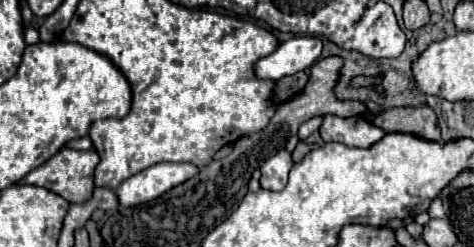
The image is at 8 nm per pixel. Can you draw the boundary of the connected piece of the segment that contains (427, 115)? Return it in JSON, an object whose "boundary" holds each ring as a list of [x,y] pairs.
{"boundary":[[[394,107],[382,113],[374,113],[374,125],[382,131],[404,131],[404,133],[418,133],[426,139],[440,139],[438,119],[436,113],[428,107]]]}

